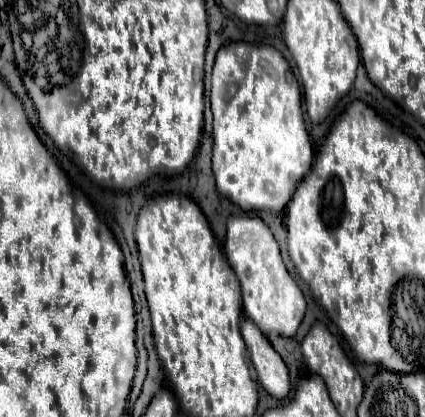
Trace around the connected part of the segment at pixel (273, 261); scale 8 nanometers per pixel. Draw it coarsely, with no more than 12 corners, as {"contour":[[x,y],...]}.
{"contour":[[263,219],[227,221],[245,315],[293,337],[305,297]]}

